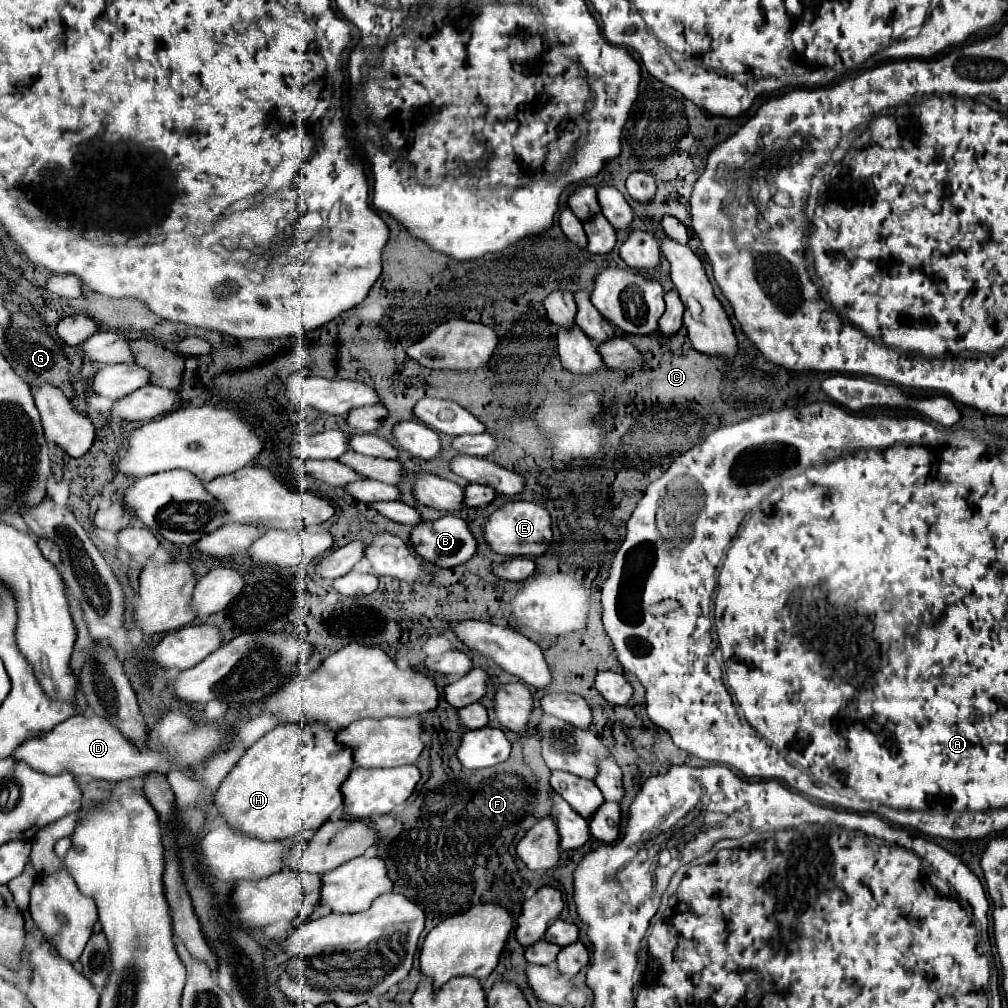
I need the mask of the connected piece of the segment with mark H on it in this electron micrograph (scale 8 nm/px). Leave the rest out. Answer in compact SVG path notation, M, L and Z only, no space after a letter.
M323 723L301 725L277 725L273 731L265 733L253 747L245 751L239 763L223 779L215 791L215 807L223 821L243 835L255 835L263 841L285 841L309 829L319 829L329 815L343 805L343 795L339 791L341 783L347 779L353 767L351 749L341 747L335 741L335 731Z

